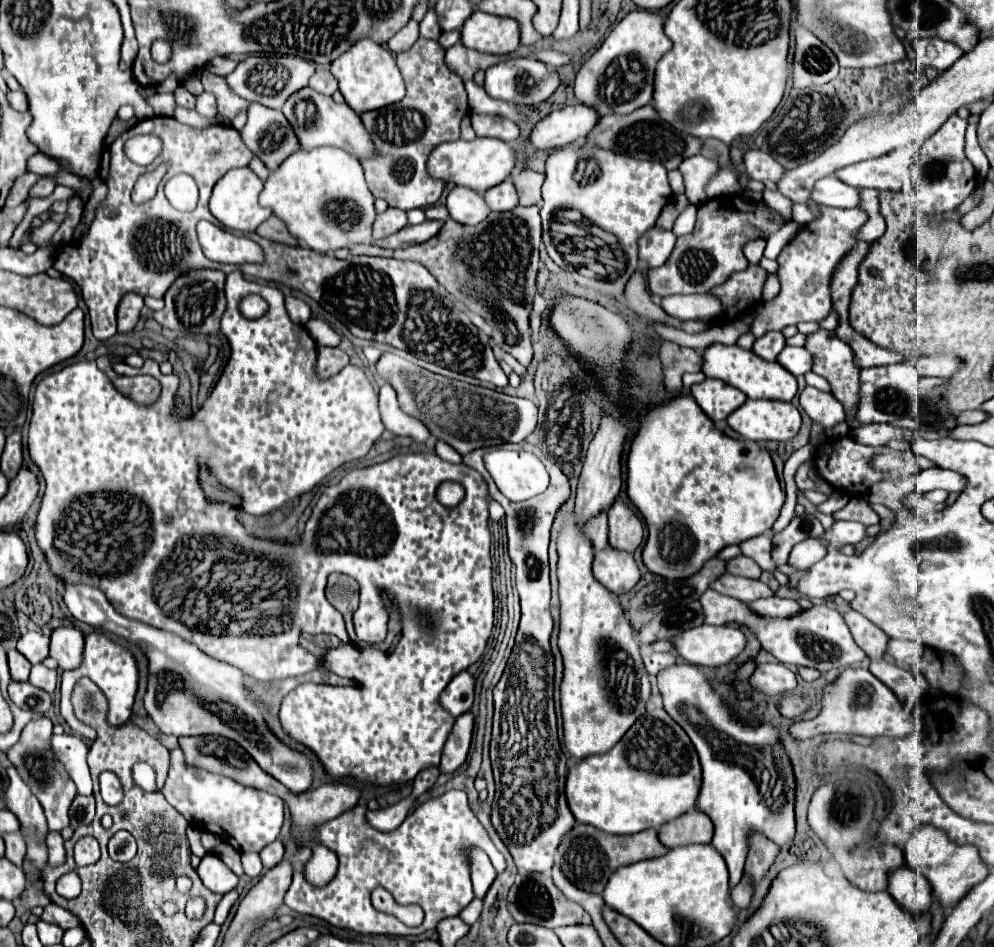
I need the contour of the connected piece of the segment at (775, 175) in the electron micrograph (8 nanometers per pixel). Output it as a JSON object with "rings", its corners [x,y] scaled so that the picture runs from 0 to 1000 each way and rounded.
{"rings":[[[757,157],[748,164],[748,174],[751,174],[751,183],[755,185],[755,189],[761,191],[777,191],[783,193],[785,187],[789,185],[789,176],[783,174],[781,168],[777,168],[773,162],[765,159],[765,157]]]}

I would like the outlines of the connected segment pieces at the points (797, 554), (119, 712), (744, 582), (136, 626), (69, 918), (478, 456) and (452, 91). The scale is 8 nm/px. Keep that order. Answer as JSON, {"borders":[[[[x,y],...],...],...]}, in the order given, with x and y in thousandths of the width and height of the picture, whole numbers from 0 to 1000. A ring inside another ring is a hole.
{"borders":[[[[809,569],[805,576],[801,576],[795,584],[793,595],[805,601],[815,601],[819,595],[823,595],[831,586],[831,578],[825,569]]],[[[93,666],[93,668],[87,671],[87,679],[85,679],[85,690],[82,690],[82,700],[80,700],[80,704],[74,706],[74,709],[64,709],[64,711],[62,711],[60,753],[62,753],[64,761],[68,763],[75,774],[84,780],[95,782],[98,778],[97,772],[74,756],[71,742],[74,721],[76,721],[80,715],[91,715],[97,723],[103,725],[103,730],[107,732],[107,738],[109,738],[109,761],[111,761],[113,766],[119,766],[119,763],[127,763],[127,761],[131,759],[133,740],[135,740],[135,734],[137,734],[137,730],[139,730],[139,702],[134,691],[128,686],[128,684],[112,677],[112,674],[103,671],[103,668],[99,668],[99,666]]],[[[728,605],[728,609],[724,609],[724,614],[718,614],[714,618],[718,624],[726,626],[726,628],[732,628],[732,630],[738,630],[742,635],[761,635],[761,633],[767,633],[767,630],[779,630],[781,626],[767,614],[761,614],[761,611],[748,611],[748,609],[740,609],[740,607],[734,607],[734,605]]],[[[66,614],[64,637],[78,656],[85,656],[97,664],[105,664],[125,675],[131,675],[137,681],[141,681],[141,685],[149,692],[151,715],[149,715],[149,732],[145,736],[145,747],[163,774],[177,778],[195,778],[195,776],[229,778],[239,787],[243,787],[268,816],[272,816],[292,835],[304,837],[312,833],[316,823],[312,801],[306,795],[286,787],[272,772],[272,768],[266,761],[266,747],[249,730],[245,721],[245,711],[241,706],[209,694],[197,681],[181,675],[179,671],[123,652],[109,637],[107,628],[93,618]],[[223,742],[231,744],[233,751],[217,753],[217,744]]],[[[50,954],[50,956],[44,960],[42,970],[44,970],[46,975],[54,975],[54,977],[58,977],[58,979],[62,979],[62,981],[80,979],[80,970],[78,970],[74,964],[70,964],[68,960],[64,960],[64,958],[60,958],[60,956],[54,956],[54,954]]],[[[479,474],[479,476],[471,478],[471,480],[467,480],[467,491],[471,491],[471,493],[479,495],[483,502],[487,502],[487,504],[489,504],[489,508],[491,508],[493,512],[497,512],[497,510],[491,506],[491,502],[489,502],[489,493],[487,493],[487,487],[485,487],[485,483],[487,483],[487,478],[489,478],[489,476],[491,476],[491,474]]],[[[421,41],[410,54],[398,58],[398,67],[410,86],[408,102],[390,115],[362,119],[362,126],[378,155],[378,166],[362,170],[376,208],[390,212],[392,219],[404,223],[419,219],[429,221],[443,210],[449,195],[445,189],[437,189],[431,183],[429,170],[443,151],[463,145],[463,128],[473,119],[473,113],[465,83],[449,71],[447,52],[441,43]]]]}

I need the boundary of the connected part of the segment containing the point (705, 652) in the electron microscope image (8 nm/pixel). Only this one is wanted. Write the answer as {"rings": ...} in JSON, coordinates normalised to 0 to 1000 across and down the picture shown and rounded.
{"rings":[[[704,660],[676,675],[682,692],[704,704],[726,704],[738,698],[751,683],[751,673],[742,662]]]}

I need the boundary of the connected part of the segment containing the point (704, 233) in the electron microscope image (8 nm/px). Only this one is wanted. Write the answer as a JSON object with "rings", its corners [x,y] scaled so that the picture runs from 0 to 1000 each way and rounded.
{"rings":[[[746,206],[742,208],[728,208],[728,210],[714,210],[708,216],[702,219],[702,231],[700,231],[700,240],[696,246],[682,250],[680,261],[674,269],[674,273],[660,284],[652,286],[652,303],[656,309],[660,312],[680,312],[680,309],[712,309],[714,305],[726,301],[728,297],[732,297],[732,293],[736,288],[748,286],[753,282],[753,276],[746,267],[748,259],[757,252],[773,252],[777,246],[785,244],[787,235],[791,238],[791,233],[787,233],[787,229],[771,214],[771,212],[755,212]]]}

